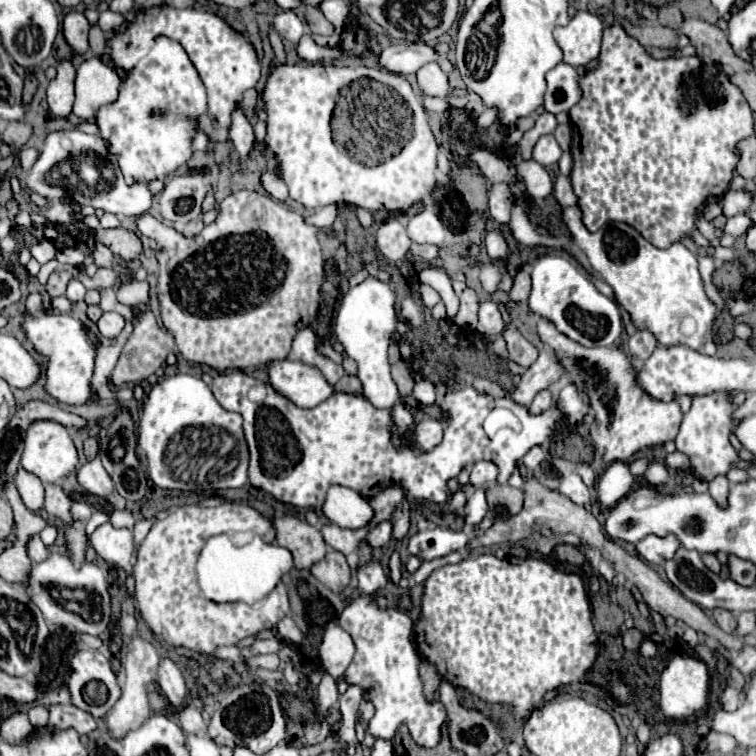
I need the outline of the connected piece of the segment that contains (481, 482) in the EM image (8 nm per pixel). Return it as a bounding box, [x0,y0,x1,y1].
[471,461,497,487]

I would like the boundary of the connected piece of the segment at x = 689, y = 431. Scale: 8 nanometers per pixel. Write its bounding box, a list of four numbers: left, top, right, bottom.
[675,393,737,481]

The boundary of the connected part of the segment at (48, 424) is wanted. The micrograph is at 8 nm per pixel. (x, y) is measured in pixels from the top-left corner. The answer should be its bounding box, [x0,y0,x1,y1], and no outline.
[21,421,77,483]

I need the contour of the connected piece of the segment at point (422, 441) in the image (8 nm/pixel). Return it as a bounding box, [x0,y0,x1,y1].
[415,419,443,449]

